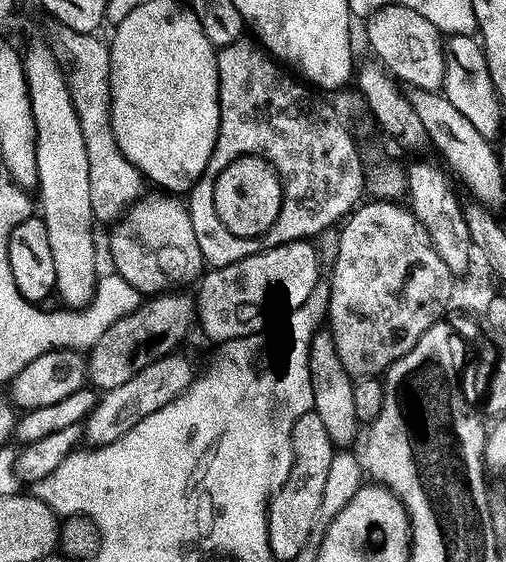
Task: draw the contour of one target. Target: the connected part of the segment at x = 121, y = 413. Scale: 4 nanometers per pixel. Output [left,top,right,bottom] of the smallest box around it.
[84,354,196,445]

